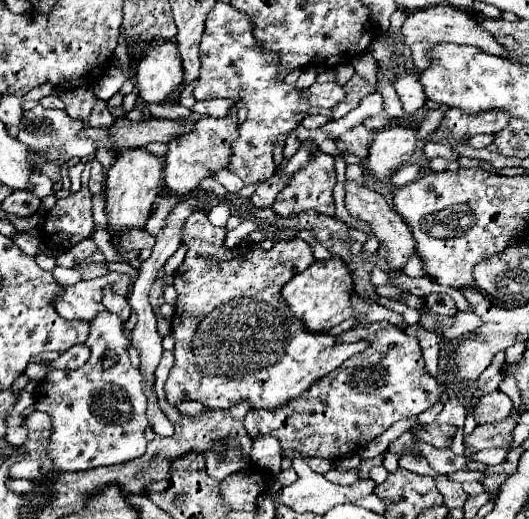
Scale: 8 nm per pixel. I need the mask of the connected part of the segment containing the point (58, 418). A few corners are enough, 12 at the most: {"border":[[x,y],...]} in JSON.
{"border":[[99,313],[89,361],[51,371],[47,457],[87,471],[145,453],[129,333]]}

